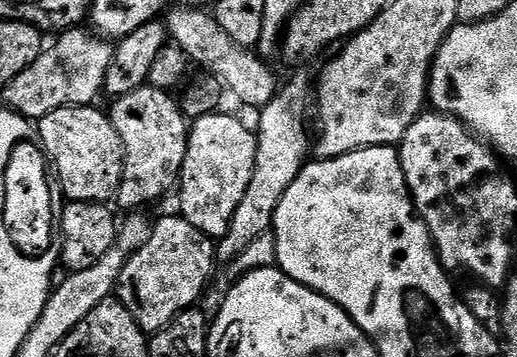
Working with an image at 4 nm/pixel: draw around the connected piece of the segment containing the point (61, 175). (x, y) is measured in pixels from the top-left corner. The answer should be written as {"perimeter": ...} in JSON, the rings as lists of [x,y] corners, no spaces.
{"perimeter":[[[70,106],[68,108],[60,108],[55,110],[51,114],[47,114],[41,121],[36,125],[35,136],[41,139],[41,148],[45,151],[47,159],[53,163],[51,167],[52,175],[55,177],[56,183],[65,191],[65,200],[69,202],[76,202],[79,204],[105,204],[106,202],[112,201],[117,195],[117,187],[121,184],[121,157],[123,155],[121,151],[121,143],[119,142],[119,134],[115,134],[115,126],[110,122],[108,115],[104,111],[100,112],[97,106]]]}

